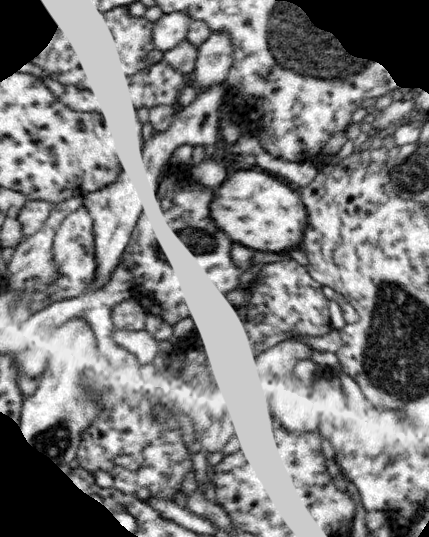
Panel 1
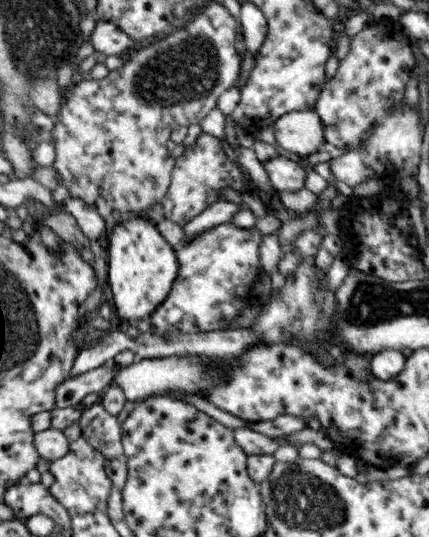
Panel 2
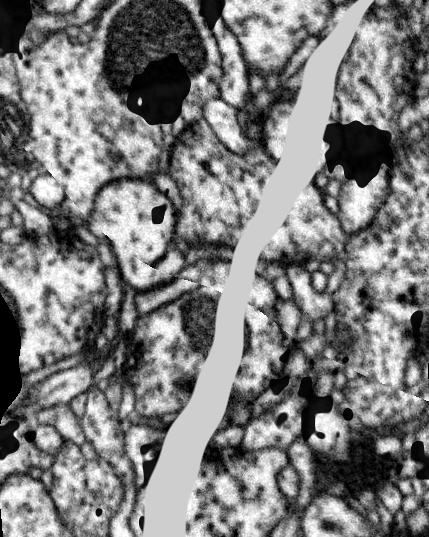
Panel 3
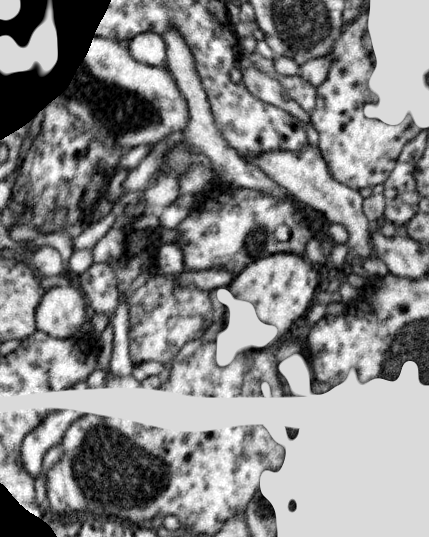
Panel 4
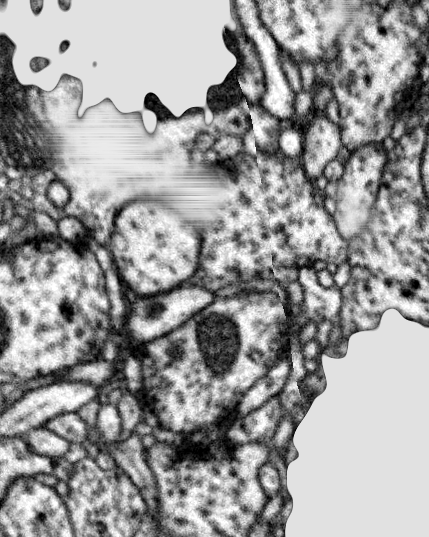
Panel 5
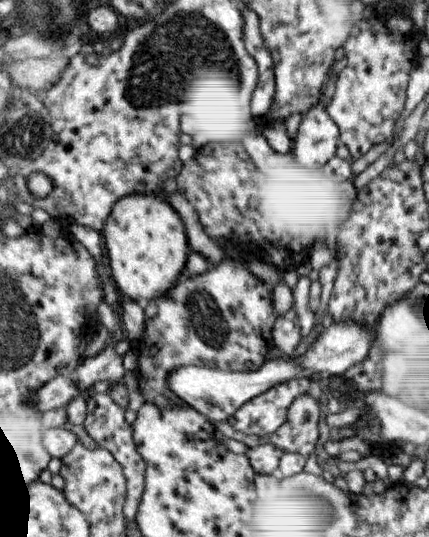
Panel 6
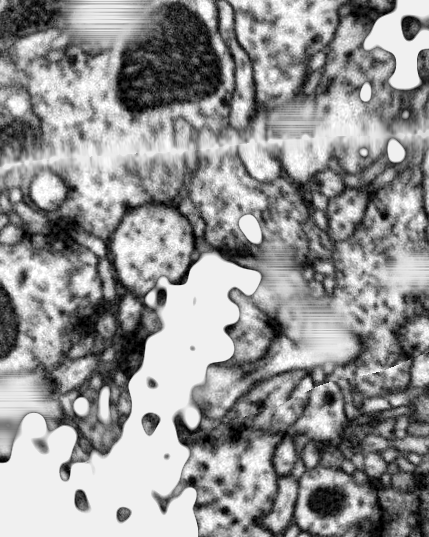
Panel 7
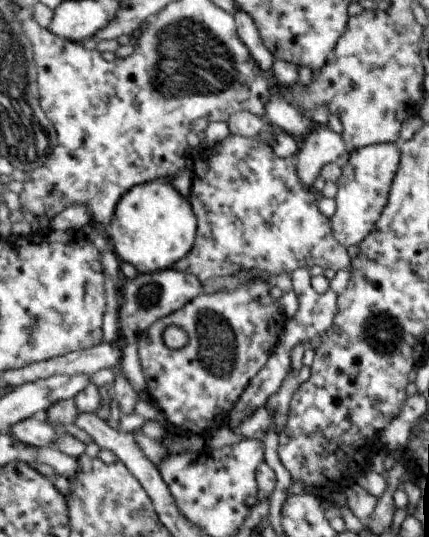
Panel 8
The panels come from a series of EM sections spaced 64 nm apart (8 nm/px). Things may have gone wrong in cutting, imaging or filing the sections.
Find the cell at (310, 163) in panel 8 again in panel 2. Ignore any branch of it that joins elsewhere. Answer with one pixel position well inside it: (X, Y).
(300, 132)

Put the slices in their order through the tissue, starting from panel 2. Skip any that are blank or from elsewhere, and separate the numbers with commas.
2, 4, 1, 6, 7, 3, 5, 8

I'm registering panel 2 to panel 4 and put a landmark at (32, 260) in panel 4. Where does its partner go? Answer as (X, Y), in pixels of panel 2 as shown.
(358, 164)

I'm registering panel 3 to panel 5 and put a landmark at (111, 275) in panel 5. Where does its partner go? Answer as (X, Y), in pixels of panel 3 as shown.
(113, 265)

